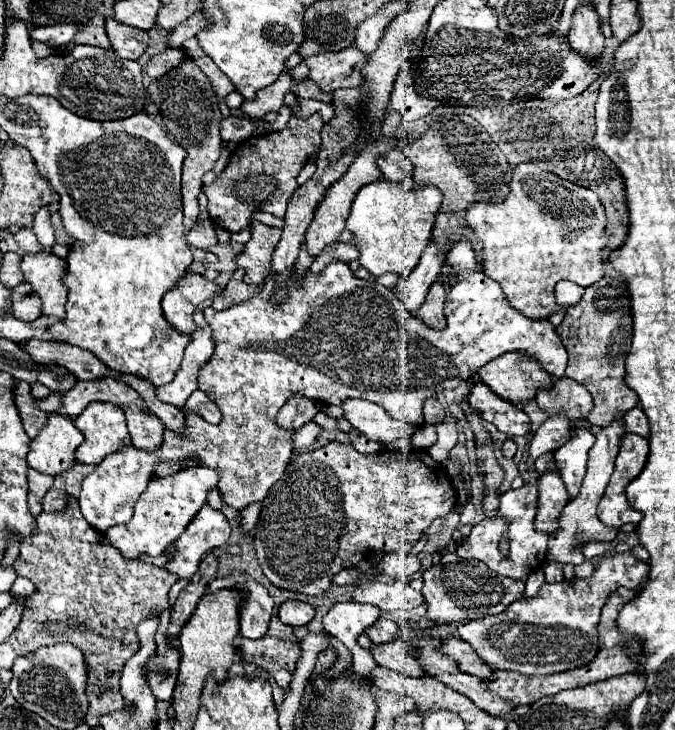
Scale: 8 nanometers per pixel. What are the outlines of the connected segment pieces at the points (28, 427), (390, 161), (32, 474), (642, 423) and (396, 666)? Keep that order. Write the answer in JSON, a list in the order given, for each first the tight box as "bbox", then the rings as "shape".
[{"bbox":[15,382,49,438],"shape":[[[17,382],[15,388],[15,402],[19,408],[19,414],[23,418],[23,428],[29,438],[35,438],[39,430],[45,426],[49,412],[43,412],[37,408],[35,398],[31,396],[31,386],[27,382]]]},{"bbox":[377,148,413,188],"shape":[[[399,148],[389,150],[385,156],[379,156],[377,166],[387,180],[403,182],[409,188],[413,186],[413,164]]]},{"bbox":[27,470,53,516],"shape":[[[27,470],[27,478],[29,478],[29,512],[33,516],[41,514],[41,500],[45,496],[45,490],[51,488],[53,478],[47,474],[39,474],[37,470]]]},{"bbox":[625,406,649,438],"shape":[[[635,406],[633,410],[629,410],[625,414],[625,426],[629,432],[635,432],[643,438],[649,438],[649,422],[647,422],[647,416],[643,414],[643,410],[639,406]]]},{"bbox":[371,638,423,678],"shape":[[[395,638],[393,642],[387,642],[387,644],[373,646],[371,654],[373,654],[375,662],[379,666],[383,666],[383,668],[389,668],[389,670],[401,672],[405,676],[413,676],[413,678],[423,676],[415,654],[411,654],[407,644],[403,640],[399,640],[399,638]]]}]

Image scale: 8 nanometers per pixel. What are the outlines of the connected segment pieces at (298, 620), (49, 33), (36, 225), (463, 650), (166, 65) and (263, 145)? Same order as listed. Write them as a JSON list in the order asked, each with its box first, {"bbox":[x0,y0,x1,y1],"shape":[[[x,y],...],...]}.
[{"bbox":[279,600,315,626],"shape":[[[287,600],[279,608],[279,620],[287,626],[307,626],[315,616],[315,608],[311,604],[299,600]]]},{"bbox":[31,24,79,46],"shape":[[[75,24],[39,26],[39,28],[31,30],[31,40],[39,40],[39,42],[45,42],[49,46],[63,46],[63,44],[69,44],[73,40],[77,30],[79,28]]]},{"bbox":[33,206,55,252],"shape":[[[41,206],[41,208],[39,208],[39,212],[35,214],[35,220],[33,220],[33,230],[35,230],[39,242],[43,242],[43,252],[49,252],[51,246],[55,244],[49,206]]]},{"bbox":[443,638,493,680],"shape":[[[447,638],[443,642],[443,652],[451,658],[457,660],[461,670],[467,670],[467,674],[475,674],[483,680],[491,680],[493,678],[493,670],[477,656],[477,652],[461,638]]]},{"bbox":[145,48,187,78],"shape":[[[169,48],[169,50],[165,50],[165,52],[157,54],[157,56],[153,56],[153,58],[147,62],[145,72],[147,72],[149,78],[161,78],[163,74],[171,72],[175,66],[181,66],[181,64],[185,62],[185,58],[187,58],[187,54],[185,54],[181,48],[177,48],[177,50]]]},{"bbox":[203,114,321,232],"shape":[[[313,114],[307,120],[291,118],[289,124],[279,132],[255,134],[239,142],[231,150],[231,158],[225,170],[209,186],[203,186],[203,192],[209,198],[209,214],[215,226],[227,232],[239,232],[251,224],[251,216],[255,212],[269,212],[283,218],[289,198],[299,188],[297,176],[301,168],[305,166],[309,154],[321,146],[321,128],[321,116]]]}]

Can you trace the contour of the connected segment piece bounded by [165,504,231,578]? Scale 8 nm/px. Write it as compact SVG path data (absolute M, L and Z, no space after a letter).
M205 504L187 530L179 536L179 542L175 542L175 556L165 570L177 574L179 578L191 578L191 574L197 572L199 558L211 548L223 546L229 536L231 526L227 518L219 510Z

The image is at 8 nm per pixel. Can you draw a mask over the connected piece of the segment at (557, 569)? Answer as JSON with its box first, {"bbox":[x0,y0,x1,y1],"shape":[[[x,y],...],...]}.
{"bbox":[543,562,565,582],"shape":[[[549,562],[549,564],[545,564],[543,572],[545,572],[545,582],[563,582],[563,580],[565,580],[563,564],[559,564],[559,562]]]}

